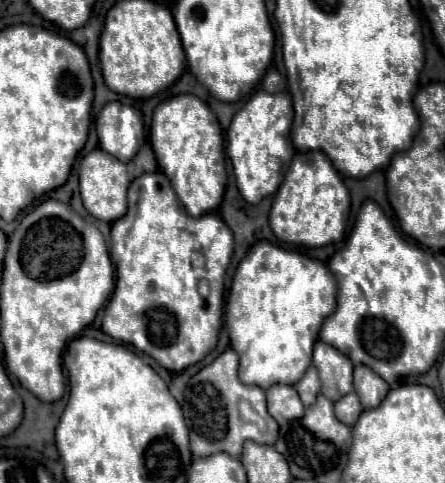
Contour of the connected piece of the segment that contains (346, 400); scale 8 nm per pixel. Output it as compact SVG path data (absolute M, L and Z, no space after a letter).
M354 392L342 396L338 402L334 402L334 414L346 426L354 426L360 412L362 412L362 404Z

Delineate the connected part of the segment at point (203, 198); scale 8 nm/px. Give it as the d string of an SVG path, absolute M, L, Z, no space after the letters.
M178 94L154 108L152 128L150 128L152 150L158 160L160 172L172 180L178 200L190 216L202 216L212 212L222 202L226 186L224 168L224 138L218 118L208 108L206 102L194 94Z

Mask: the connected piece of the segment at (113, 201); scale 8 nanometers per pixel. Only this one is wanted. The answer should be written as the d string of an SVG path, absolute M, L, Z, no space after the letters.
M94 148L90 154L84 156L80 166L80 196L84 202L84 208L98 220L114 222L128 210L126 204L126 190L128 190L130 178L126 172L126 164L116 160L114 156L108 156L104 150Z

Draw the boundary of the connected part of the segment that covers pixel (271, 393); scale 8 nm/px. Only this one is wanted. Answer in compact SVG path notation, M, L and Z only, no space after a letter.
M276 384L266 390L266 398L268 398L268 414L278 420L280 418L298 420L300 416L304 416L304 404L292 386Z

